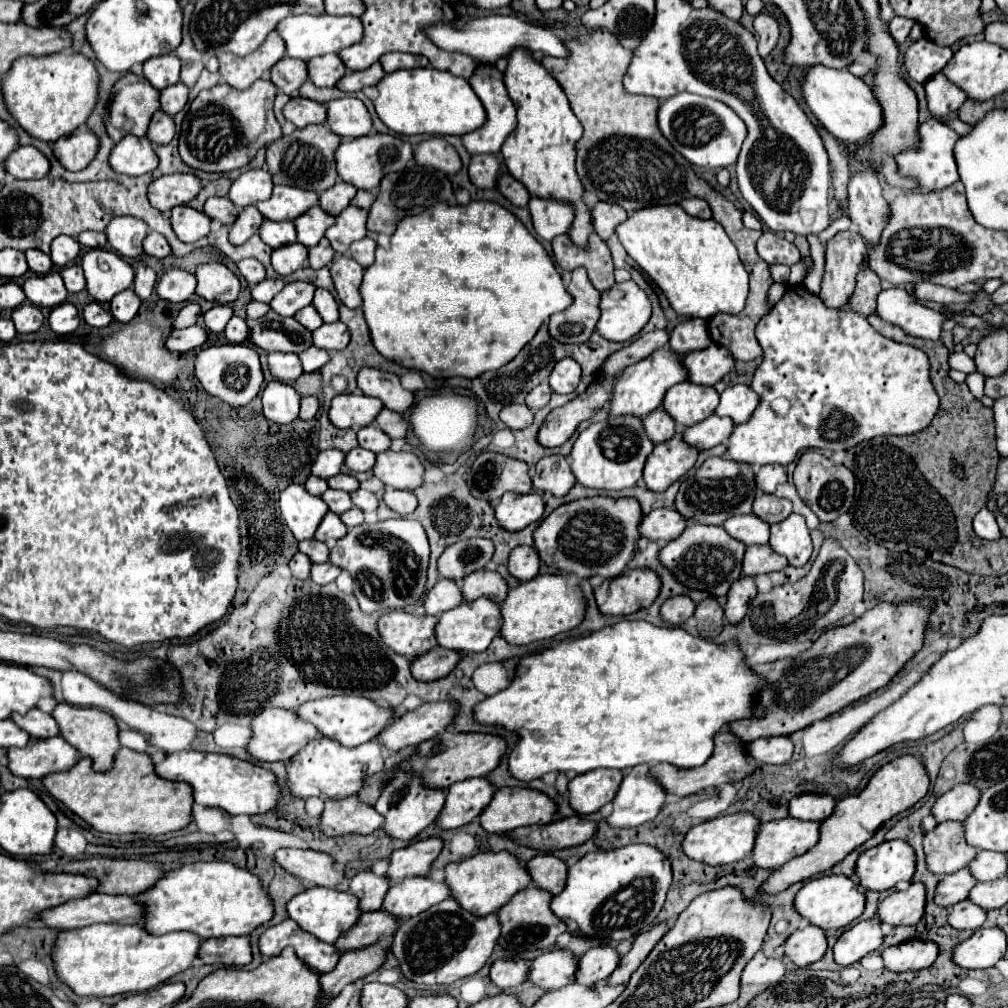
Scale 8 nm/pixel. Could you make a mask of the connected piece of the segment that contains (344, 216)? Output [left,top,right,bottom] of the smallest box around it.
[326,205,368,255]

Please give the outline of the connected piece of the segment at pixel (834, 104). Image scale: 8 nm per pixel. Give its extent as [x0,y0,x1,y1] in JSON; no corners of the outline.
[802,65,884,143]

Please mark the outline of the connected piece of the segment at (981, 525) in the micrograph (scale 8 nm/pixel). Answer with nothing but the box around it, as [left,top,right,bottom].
[974,509,1000,541]

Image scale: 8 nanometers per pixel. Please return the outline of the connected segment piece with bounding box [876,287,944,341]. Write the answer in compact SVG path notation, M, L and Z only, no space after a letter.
M898 287L886 289L878 295L876 313L884 321L902 327L910 335L932 339L932 341L940 337L942 323L944 323L944 317L940 313L918 305L910 293Z

